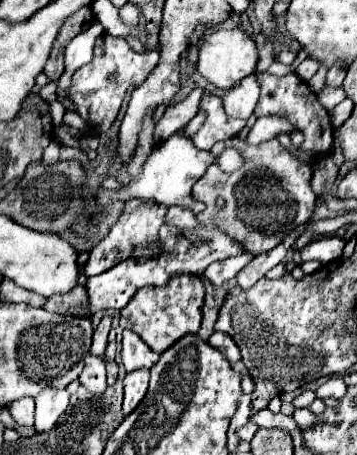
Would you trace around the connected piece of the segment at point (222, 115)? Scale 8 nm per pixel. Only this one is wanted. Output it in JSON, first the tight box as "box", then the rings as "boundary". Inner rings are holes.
{"box":[193,95,245,151],"boundary":[[[203,95],[201,109],[207,113],[207,121],[193,137],[197,149],[209,151],[217,141],[225,141],[235,137],[245,127],[245,119],[233,119],[225,113],[223,101],[217,95]]]}

